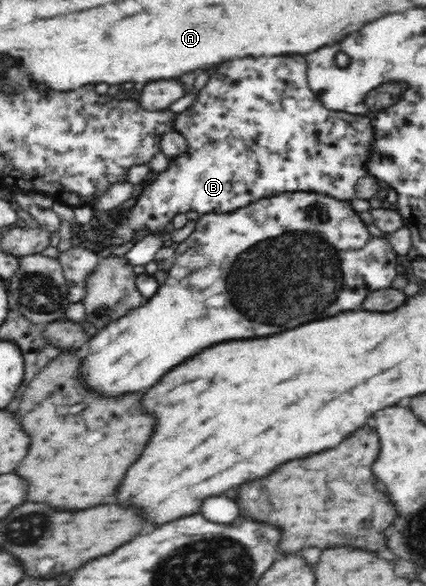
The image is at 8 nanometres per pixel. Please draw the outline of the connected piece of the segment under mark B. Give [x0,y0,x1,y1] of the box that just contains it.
[99,56,373,255]

